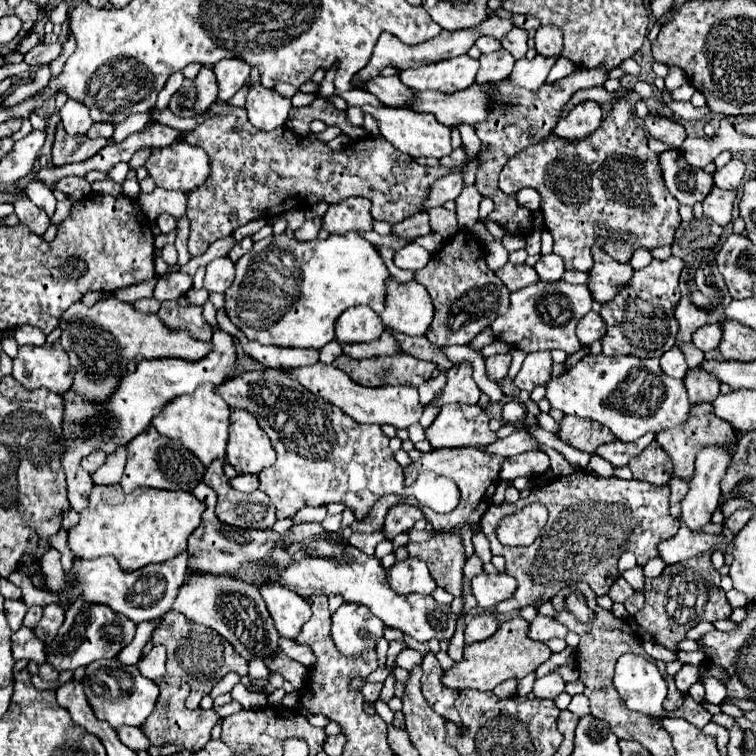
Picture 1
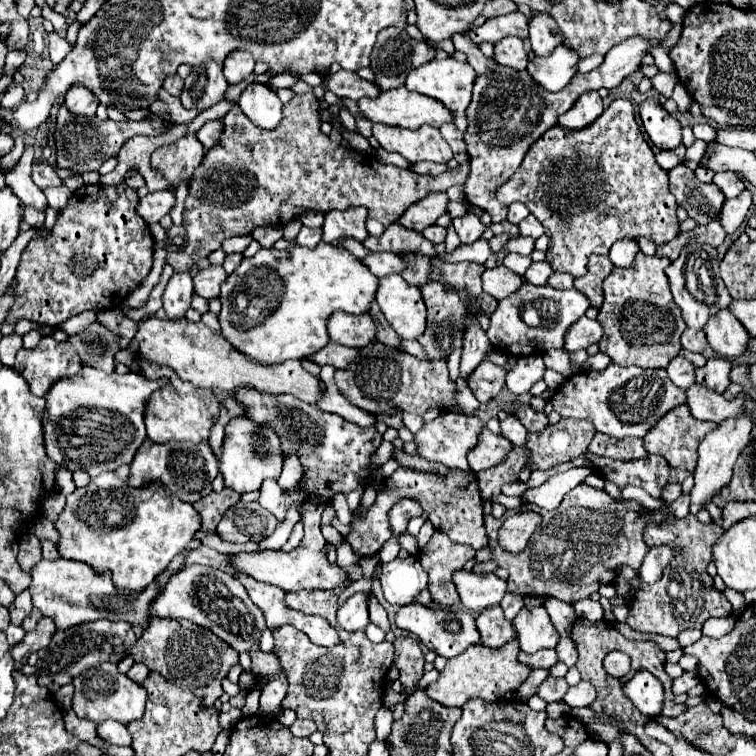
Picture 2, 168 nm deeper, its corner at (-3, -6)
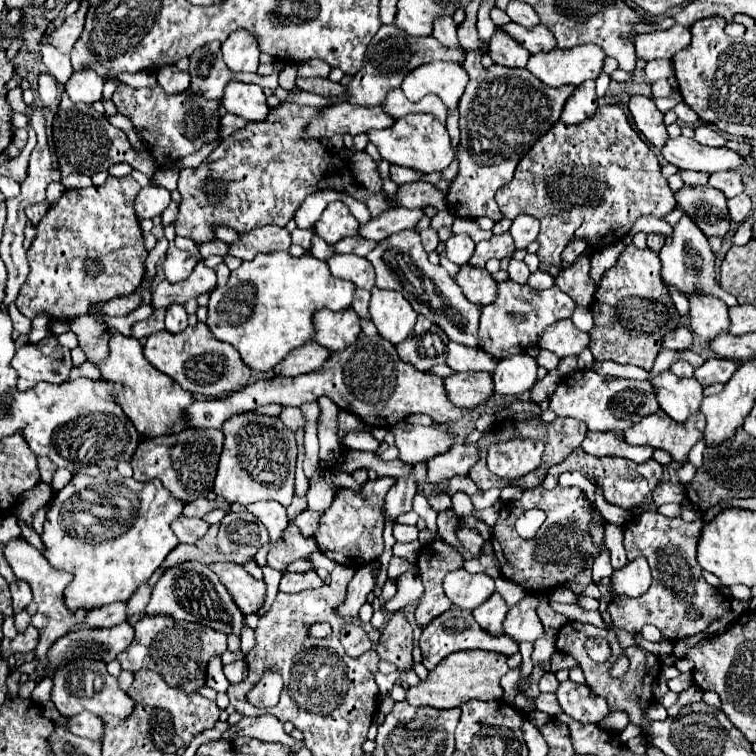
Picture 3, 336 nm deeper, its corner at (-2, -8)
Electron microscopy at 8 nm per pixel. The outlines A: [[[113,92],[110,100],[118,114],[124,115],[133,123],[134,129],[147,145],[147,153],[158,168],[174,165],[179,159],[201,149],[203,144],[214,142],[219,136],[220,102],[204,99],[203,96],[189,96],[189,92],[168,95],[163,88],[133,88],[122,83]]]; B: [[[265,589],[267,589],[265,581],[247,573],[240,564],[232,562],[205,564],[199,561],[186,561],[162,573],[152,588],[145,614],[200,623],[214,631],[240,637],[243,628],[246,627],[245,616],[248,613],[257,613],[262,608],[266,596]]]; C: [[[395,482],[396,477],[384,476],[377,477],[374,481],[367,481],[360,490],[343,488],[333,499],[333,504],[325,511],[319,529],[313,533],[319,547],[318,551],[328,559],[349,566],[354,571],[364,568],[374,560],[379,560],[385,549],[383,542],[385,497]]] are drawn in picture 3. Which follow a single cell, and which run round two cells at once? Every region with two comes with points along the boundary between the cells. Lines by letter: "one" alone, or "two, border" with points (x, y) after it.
A: one
B: two, border (210, 564), (210, 568), (230, 593), (234, 603), (245, 615)
C: one

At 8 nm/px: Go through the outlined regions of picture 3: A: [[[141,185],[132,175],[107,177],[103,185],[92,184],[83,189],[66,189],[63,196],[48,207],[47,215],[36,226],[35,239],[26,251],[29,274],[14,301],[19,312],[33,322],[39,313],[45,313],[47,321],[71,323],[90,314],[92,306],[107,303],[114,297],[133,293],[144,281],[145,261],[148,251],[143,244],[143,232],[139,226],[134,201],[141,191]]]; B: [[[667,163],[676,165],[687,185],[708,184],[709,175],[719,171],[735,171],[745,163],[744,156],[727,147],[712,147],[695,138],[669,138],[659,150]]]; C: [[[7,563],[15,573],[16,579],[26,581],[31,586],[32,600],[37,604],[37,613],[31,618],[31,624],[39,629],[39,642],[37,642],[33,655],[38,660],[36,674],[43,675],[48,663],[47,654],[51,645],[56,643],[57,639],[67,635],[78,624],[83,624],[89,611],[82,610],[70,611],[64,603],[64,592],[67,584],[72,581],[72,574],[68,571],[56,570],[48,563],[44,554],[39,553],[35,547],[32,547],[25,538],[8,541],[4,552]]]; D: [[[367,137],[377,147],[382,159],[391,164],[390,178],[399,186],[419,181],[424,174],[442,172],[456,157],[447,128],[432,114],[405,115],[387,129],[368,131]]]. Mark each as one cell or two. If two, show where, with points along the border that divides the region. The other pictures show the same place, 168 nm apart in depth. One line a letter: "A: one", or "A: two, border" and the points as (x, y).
A: one
B: two, border (682, 170), (697, 170), (709, 174)
C: one
D: two, border (391, 164), (417, 169), (424, 173)

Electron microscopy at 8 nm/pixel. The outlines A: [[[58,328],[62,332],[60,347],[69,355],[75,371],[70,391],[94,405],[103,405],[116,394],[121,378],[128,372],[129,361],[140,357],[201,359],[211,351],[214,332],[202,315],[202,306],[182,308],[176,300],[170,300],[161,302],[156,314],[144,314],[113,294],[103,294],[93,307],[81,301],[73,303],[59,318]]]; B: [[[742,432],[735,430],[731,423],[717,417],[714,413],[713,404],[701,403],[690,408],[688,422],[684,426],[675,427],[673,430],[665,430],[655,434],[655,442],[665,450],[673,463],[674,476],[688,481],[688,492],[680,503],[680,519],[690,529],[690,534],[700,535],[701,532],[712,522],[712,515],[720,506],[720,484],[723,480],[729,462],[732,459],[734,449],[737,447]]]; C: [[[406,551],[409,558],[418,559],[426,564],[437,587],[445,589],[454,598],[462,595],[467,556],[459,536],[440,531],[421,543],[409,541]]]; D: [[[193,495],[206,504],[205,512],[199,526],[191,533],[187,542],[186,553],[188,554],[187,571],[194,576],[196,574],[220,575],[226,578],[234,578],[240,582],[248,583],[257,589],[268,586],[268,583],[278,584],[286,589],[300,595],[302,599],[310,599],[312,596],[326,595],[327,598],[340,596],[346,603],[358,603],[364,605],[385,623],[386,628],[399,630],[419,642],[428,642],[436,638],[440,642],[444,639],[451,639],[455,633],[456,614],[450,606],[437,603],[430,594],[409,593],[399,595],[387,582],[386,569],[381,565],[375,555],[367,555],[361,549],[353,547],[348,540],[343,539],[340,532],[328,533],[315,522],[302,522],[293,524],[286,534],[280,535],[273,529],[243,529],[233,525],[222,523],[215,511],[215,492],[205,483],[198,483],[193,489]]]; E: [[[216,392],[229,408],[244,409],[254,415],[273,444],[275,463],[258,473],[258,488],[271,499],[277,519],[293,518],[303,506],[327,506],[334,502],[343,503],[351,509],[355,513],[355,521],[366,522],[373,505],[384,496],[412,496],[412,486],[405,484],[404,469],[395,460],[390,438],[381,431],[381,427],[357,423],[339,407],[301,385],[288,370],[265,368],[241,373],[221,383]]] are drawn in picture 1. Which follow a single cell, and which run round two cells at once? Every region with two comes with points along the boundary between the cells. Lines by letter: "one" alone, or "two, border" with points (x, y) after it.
A: two, border (156, 314), (170, 329), (185, 330), (195, 339), (211, 342)
B: two, border (733, 450), (716, 445), (708, 445), (702, 448), (695, 457), (694, 474), (688, 482)
C: one
D: one
E: one

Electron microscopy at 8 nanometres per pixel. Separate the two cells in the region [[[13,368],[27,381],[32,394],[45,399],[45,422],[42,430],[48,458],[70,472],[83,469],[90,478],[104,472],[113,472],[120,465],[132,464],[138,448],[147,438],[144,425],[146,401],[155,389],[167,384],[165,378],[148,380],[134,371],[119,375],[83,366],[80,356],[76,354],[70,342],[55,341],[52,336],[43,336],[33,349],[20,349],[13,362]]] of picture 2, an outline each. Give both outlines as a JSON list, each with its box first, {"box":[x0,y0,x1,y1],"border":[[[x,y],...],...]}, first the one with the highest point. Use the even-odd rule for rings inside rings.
[{"box":[13,336,82,397],"border":[[[43,336],[33,349],[20,349],[13,362],[14,371],[27,381],[37,397],[44,397],[53,382],[73,377],[82,366],[73,345],[55,341],[52,336]]]},{"box":[43,366,167,478],"border":[[[82,366],[73,377],[64,377],[53,382],[48,393],[45,394],[45,422],[43,424],[43,444],[46,455],[57,466],[64,466],[68,471],[83,469],[90,478],[101,473],[115,471],[120,465],[132,464],[137,450],[147,438],[144,425],[144,408],[150,395],[167,379],[148,380],[139,373],[130,371],[124,375],[106,373],[94,367]]]}]

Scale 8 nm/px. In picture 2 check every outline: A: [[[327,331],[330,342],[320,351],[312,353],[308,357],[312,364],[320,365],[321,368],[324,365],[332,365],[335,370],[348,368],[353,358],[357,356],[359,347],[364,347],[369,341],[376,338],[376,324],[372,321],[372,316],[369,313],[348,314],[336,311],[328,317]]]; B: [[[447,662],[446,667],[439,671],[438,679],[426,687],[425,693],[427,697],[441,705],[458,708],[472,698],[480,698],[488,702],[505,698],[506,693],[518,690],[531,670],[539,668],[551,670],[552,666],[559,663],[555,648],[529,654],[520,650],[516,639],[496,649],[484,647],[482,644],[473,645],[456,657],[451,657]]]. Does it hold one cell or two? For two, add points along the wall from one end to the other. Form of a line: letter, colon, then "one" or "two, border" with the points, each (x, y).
A: two, border (330, 341), (353, 347), (356, 350)
B: two, border (519, 649), (516, 653), (517, 659), (530, 670)

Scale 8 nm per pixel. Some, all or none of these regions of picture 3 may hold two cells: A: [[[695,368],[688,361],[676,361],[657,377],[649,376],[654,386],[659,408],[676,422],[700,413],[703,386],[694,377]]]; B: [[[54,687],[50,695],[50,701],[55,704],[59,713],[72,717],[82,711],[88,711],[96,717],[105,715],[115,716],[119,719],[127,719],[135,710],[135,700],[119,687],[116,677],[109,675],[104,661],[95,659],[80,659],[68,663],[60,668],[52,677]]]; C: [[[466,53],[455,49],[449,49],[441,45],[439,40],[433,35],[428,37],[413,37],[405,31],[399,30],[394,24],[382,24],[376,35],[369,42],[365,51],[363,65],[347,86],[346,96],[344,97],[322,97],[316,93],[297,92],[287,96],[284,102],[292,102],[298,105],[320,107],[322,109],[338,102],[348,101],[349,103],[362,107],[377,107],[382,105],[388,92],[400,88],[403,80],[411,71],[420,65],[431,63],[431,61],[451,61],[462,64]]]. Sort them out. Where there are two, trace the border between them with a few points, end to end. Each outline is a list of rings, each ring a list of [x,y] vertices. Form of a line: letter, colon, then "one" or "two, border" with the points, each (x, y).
A: two, border (668, 370), (678, 377), (693, 377)
B: one
C: one

